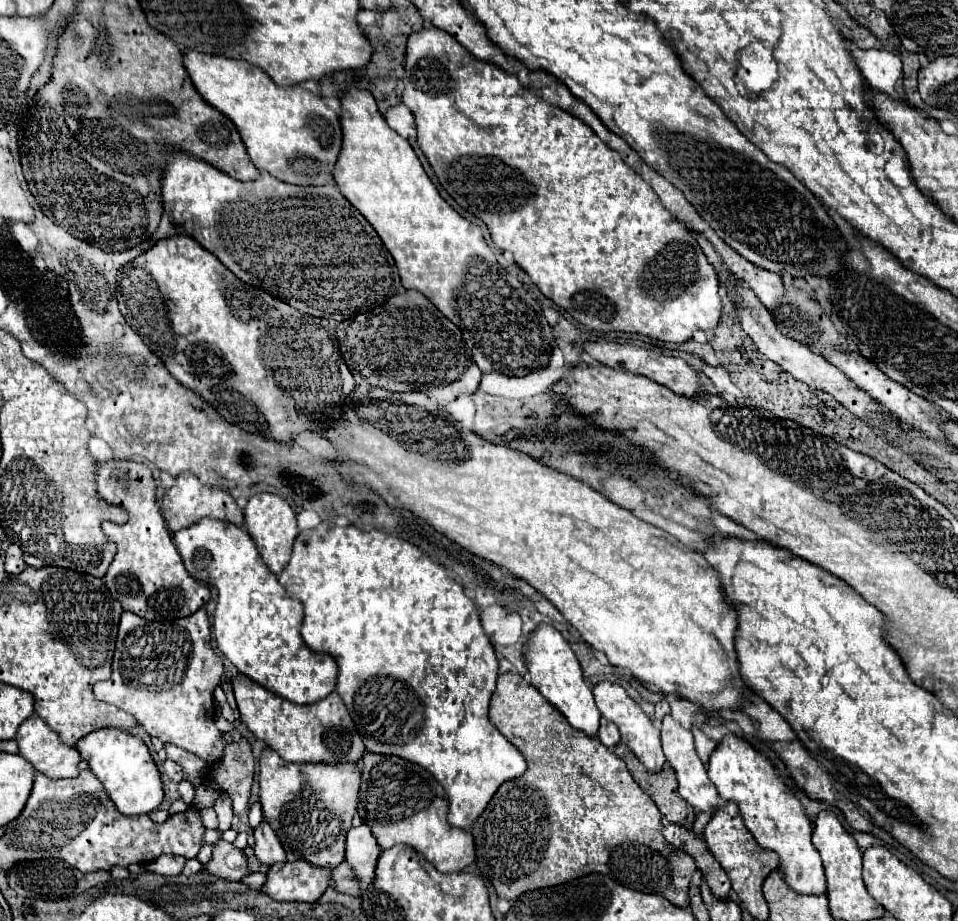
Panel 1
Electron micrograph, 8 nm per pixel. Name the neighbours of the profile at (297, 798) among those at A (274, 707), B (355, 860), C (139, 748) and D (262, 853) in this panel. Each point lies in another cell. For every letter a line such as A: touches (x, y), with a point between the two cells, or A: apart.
A: touches (308, 762)
B: touches (345, 843)
C: apart
D: touches (277, 837)

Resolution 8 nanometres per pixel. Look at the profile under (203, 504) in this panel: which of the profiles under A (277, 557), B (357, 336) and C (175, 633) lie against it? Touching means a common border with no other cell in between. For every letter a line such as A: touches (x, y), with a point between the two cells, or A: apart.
A: touches (244, 518)
B: apart
C: apart

